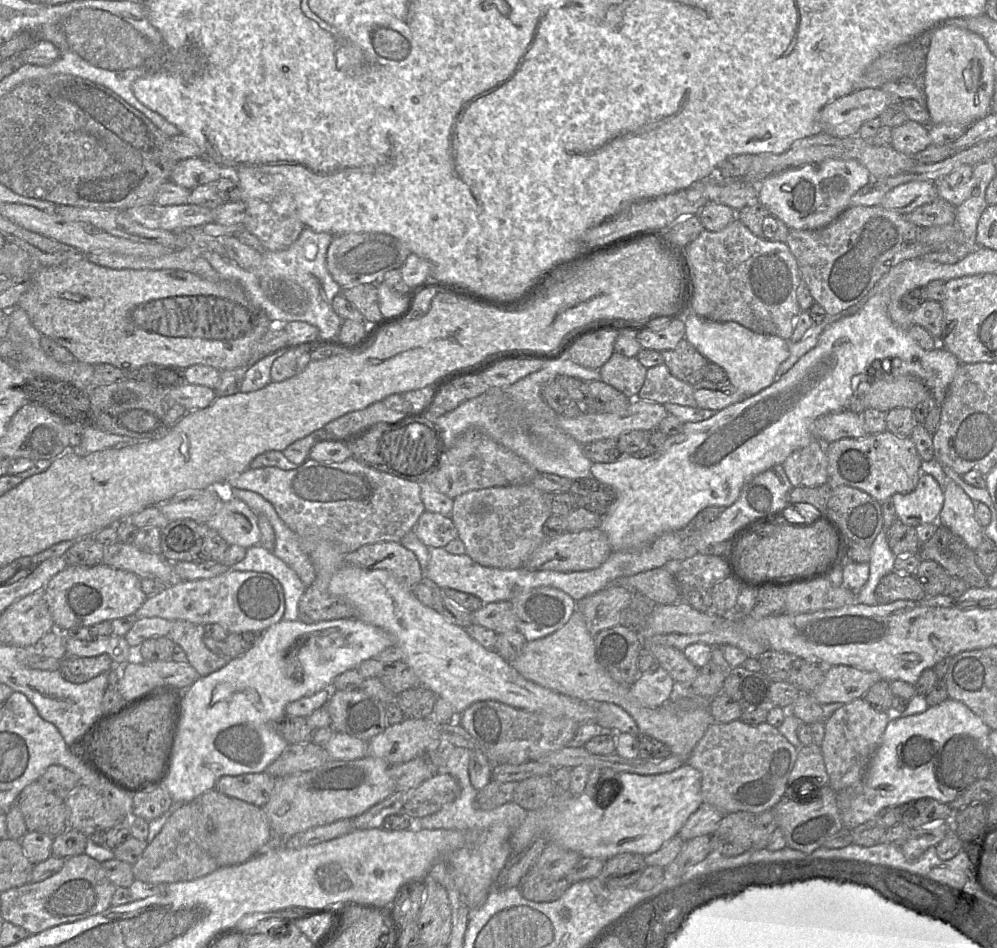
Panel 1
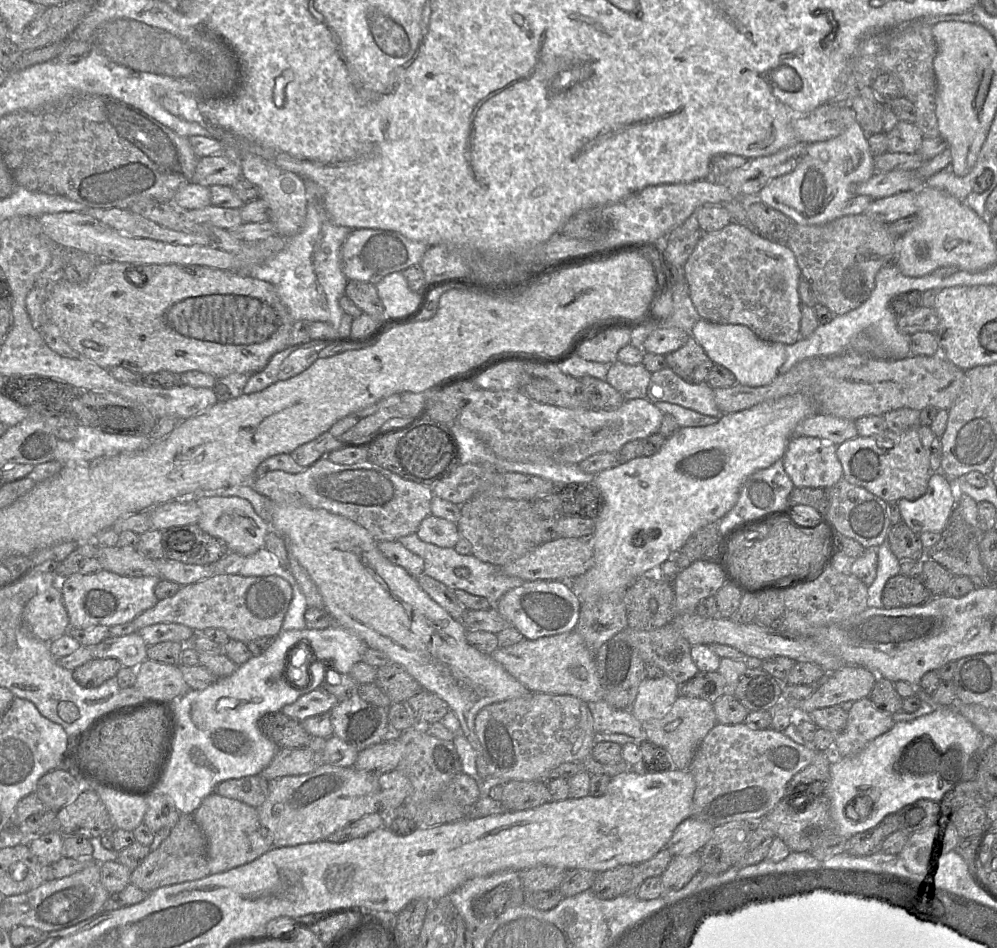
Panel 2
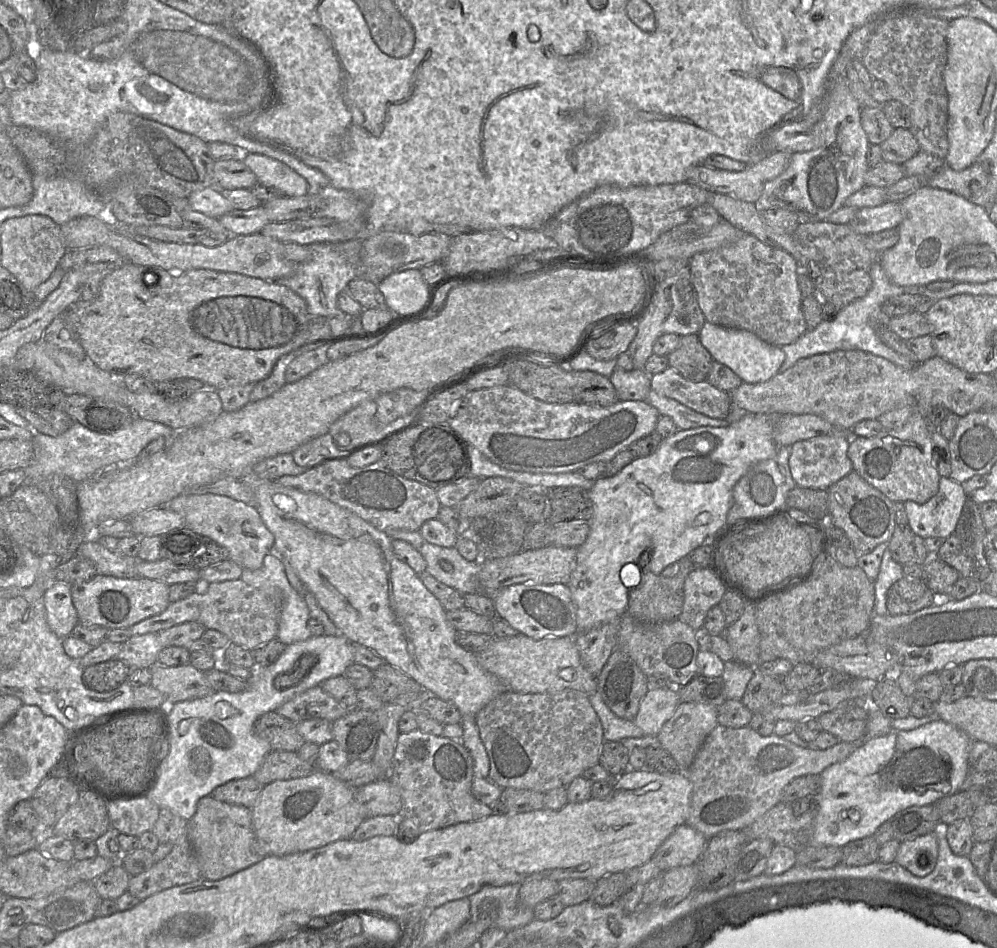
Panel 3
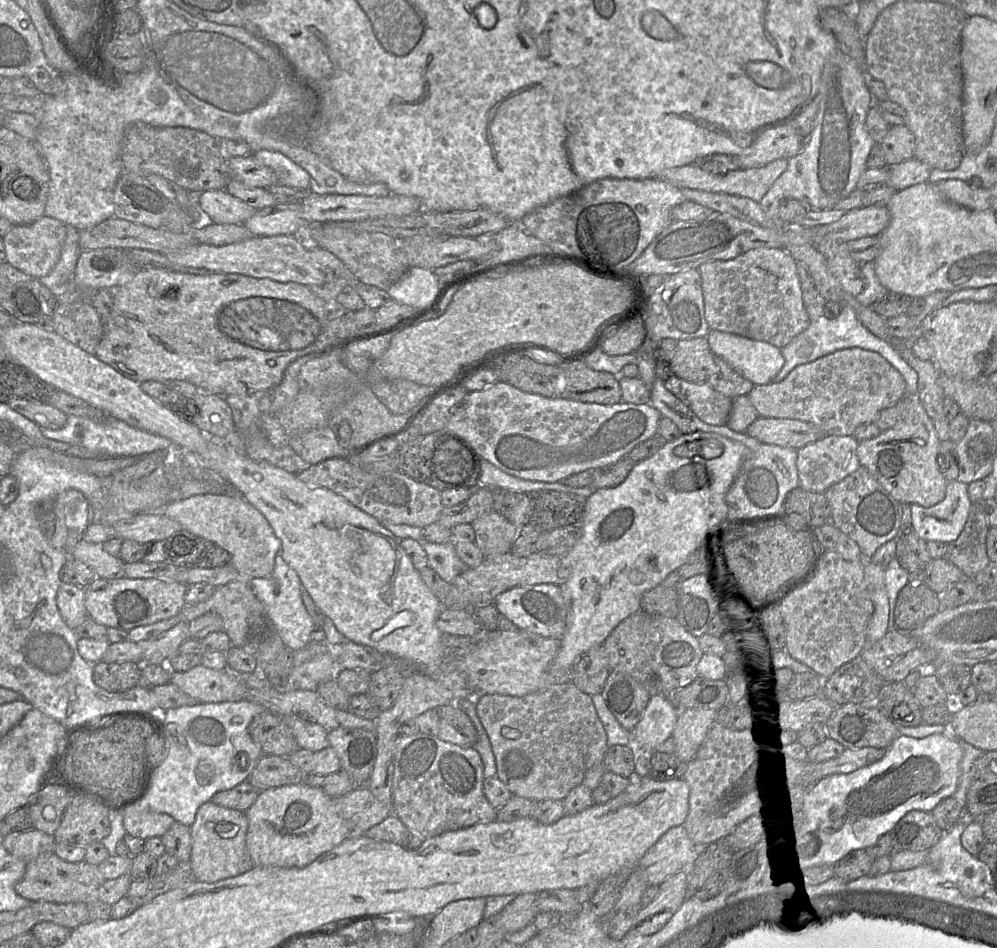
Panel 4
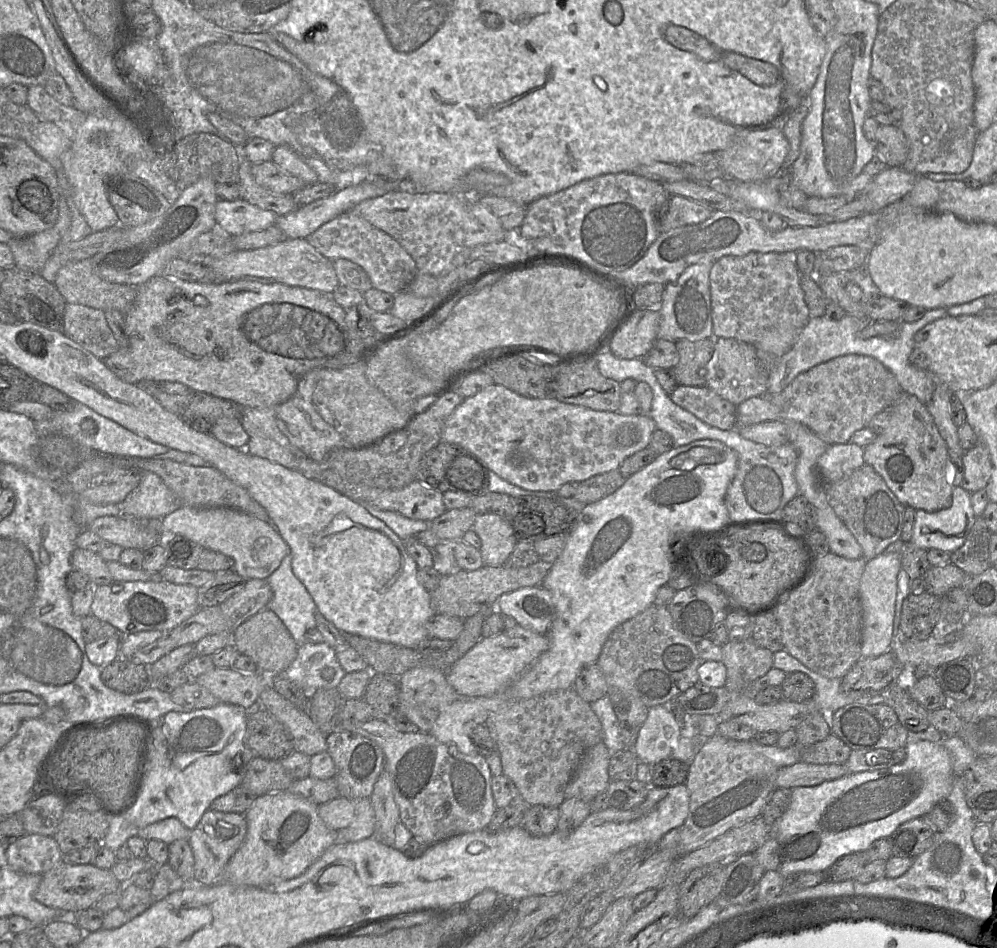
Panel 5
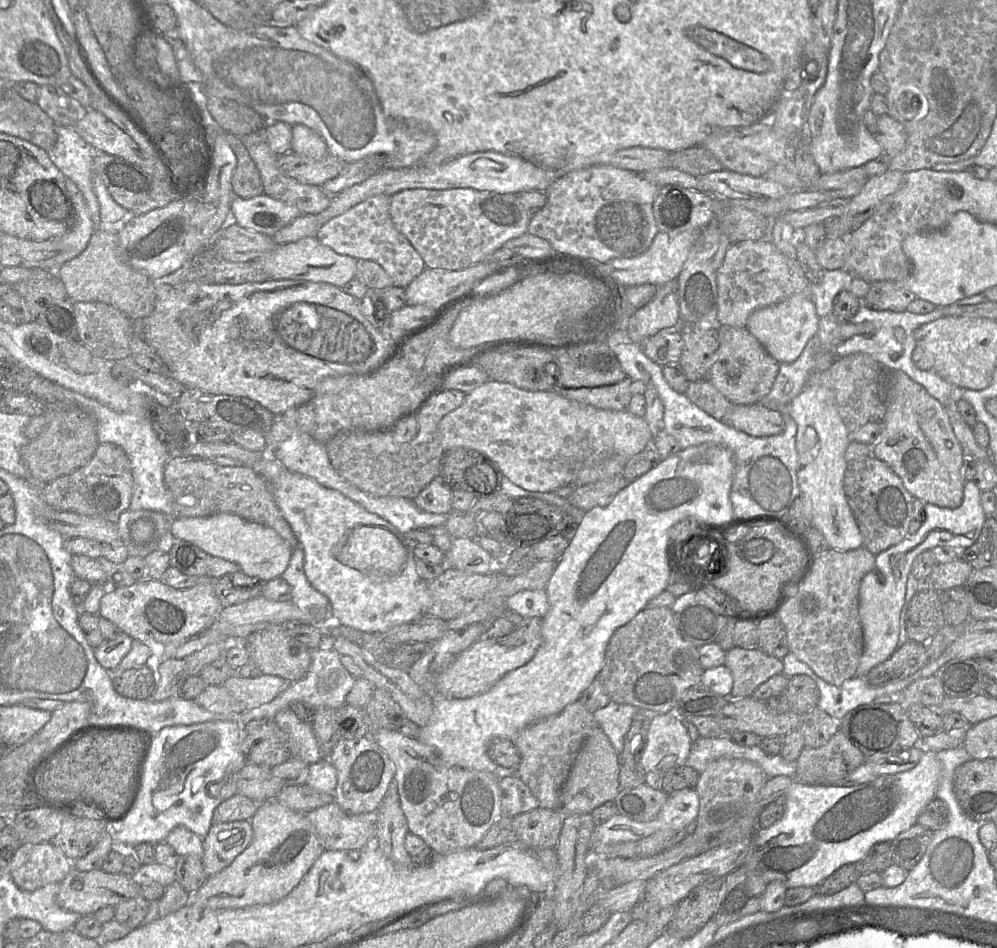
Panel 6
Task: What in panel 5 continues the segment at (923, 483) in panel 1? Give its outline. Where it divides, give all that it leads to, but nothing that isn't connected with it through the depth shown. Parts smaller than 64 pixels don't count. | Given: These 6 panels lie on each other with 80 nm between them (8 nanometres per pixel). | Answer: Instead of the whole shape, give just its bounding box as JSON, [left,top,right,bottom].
[909,484,977,551]

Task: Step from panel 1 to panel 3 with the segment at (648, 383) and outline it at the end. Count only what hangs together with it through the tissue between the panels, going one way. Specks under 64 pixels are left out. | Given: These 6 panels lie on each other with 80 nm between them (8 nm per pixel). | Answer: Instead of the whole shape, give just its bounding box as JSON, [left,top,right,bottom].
[651,367,732,419]

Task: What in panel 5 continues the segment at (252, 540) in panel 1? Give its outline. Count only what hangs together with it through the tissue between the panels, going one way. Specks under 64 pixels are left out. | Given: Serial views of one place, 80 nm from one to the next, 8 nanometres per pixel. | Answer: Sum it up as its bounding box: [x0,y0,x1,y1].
[162,506,289,579]

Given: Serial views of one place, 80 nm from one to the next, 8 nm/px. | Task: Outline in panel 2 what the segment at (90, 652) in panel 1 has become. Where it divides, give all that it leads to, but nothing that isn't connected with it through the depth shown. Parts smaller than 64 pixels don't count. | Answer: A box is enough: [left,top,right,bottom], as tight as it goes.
[85,632,148,668]

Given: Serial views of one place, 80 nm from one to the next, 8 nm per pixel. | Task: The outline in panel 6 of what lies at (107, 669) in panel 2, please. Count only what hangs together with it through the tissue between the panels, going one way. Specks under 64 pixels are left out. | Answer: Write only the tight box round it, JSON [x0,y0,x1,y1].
[111,665,159,700]

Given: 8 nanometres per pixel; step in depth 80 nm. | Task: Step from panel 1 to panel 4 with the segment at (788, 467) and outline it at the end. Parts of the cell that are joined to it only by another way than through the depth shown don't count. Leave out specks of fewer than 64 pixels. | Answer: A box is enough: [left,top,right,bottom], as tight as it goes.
[796,435,861,493]

